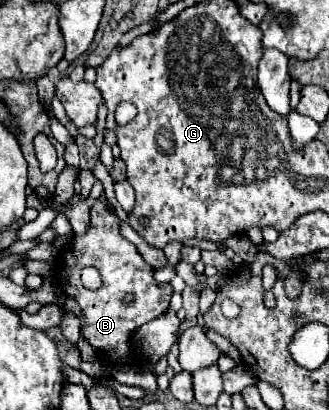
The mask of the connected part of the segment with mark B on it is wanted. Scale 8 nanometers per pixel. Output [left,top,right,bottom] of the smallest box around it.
[55,196,171,365]

